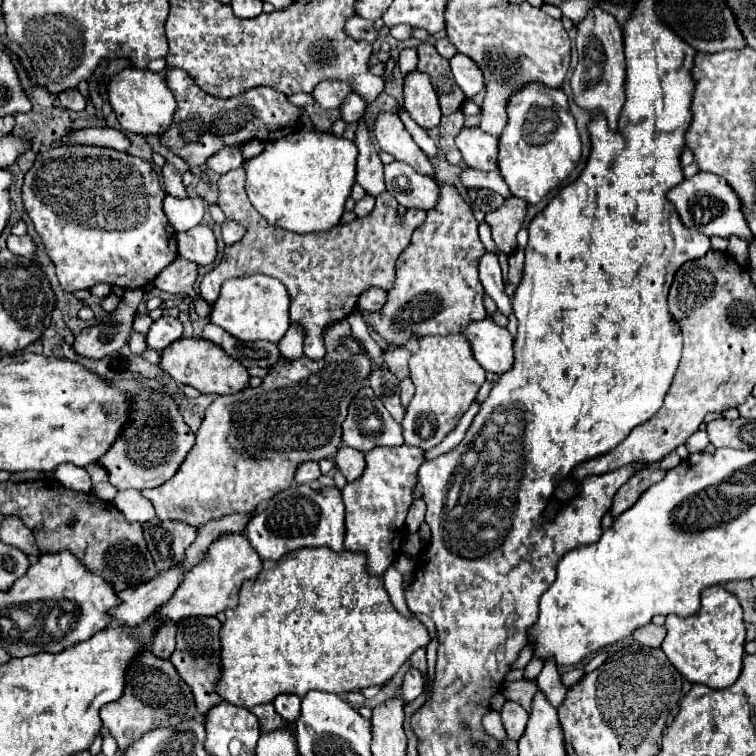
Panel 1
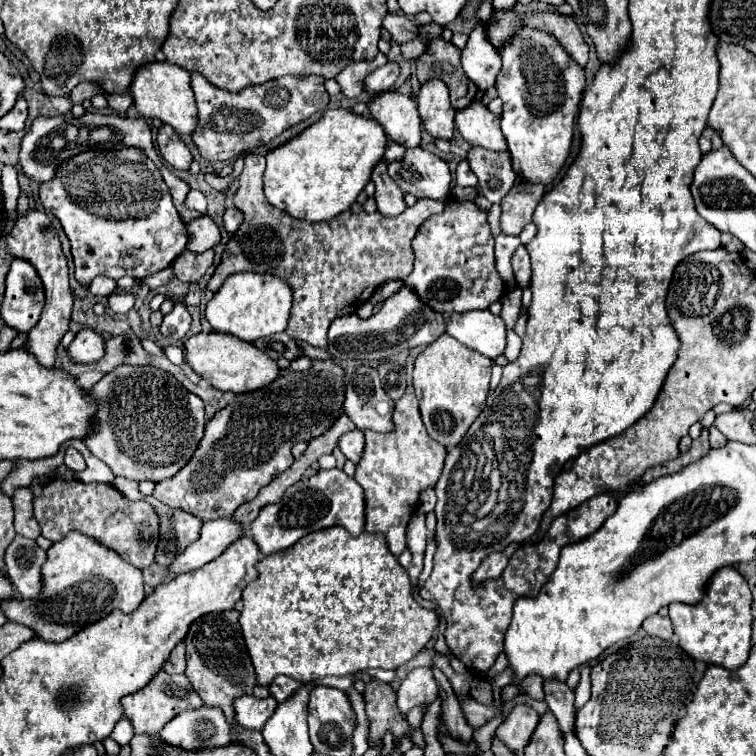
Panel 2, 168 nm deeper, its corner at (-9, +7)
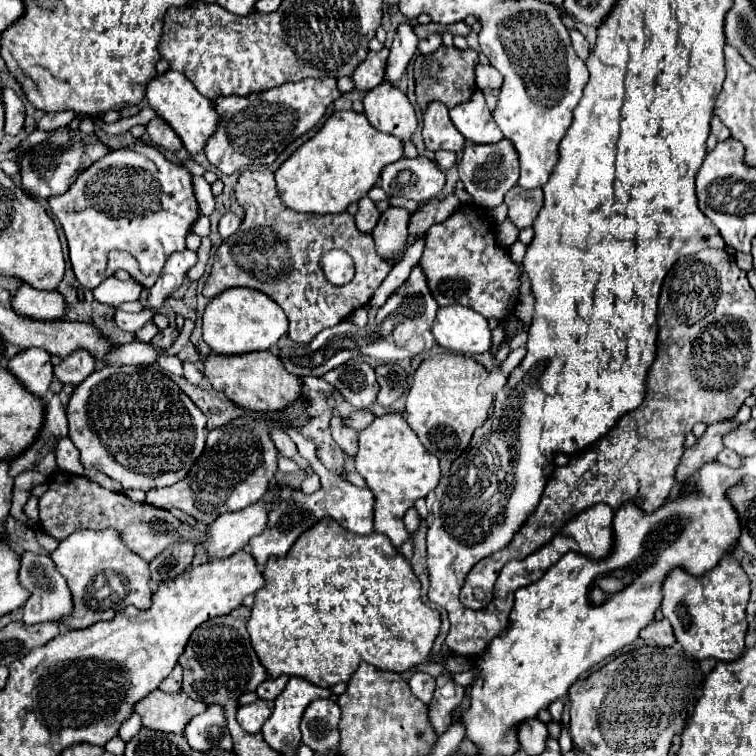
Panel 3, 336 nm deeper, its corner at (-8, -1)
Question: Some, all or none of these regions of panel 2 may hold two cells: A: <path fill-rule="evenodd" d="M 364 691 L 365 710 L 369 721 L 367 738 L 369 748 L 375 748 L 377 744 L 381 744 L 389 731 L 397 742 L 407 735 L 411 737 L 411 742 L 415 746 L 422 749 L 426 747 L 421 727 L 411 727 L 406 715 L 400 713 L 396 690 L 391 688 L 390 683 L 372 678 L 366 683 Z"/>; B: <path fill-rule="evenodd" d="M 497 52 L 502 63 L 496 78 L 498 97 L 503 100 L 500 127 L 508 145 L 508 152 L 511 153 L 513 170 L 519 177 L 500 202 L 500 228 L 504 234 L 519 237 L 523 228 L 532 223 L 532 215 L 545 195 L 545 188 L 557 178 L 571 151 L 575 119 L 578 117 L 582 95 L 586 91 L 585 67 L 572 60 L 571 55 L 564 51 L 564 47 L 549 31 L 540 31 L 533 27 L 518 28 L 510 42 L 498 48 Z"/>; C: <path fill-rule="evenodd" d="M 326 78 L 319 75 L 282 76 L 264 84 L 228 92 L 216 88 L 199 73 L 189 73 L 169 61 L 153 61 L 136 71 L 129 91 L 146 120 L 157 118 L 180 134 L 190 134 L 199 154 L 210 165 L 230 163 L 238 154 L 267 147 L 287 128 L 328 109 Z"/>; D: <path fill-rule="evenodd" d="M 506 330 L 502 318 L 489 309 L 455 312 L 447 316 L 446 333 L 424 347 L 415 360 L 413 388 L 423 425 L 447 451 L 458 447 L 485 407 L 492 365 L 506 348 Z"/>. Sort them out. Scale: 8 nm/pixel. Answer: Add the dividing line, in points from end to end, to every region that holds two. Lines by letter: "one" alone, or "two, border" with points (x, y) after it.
A: one
B: two, border (519, 180), (541, 183), (545, 187)
C: two, border (191, 73), (190, 86), (197, 109), (197, 123), (192, 134)
D: two, border (446, 333), (449, 333), (461, 343), (486, 355), (493, 361)

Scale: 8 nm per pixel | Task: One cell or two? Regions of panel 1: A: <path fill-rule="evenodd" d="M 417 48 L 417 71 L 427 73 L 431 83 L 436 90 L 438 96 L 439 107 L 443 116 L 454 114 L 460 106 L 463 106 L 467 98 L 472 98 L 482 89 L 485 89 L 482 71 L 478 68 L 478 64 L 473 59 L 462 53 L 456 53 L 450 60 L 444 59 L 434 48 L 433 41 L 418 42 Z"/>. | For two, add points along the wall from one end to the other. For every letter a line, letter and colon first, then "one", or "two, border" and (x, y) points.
A: two, border (449, 60), (448, 64), (454, 82), (467, 97)

